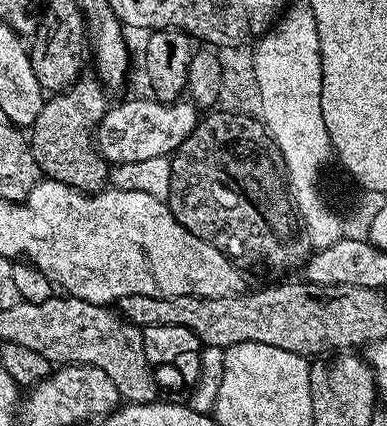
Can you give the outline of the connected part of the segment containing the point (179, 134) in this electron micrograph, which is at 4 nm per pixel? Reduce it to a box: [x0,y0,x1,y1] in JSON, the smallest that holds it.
[98,99,200,165]

